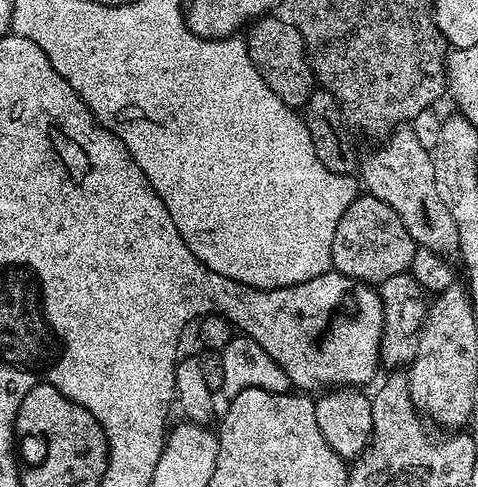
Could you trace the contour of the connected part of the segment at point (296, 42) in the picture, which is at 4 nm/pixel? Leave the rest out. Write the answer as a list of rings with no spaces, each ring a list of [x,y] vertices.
[[[262,16],[248,27],[247,45],[249,55],[255,68],[263,76],[263,80],[283,100],[283,104],[294,108],[304,108],[315,89],[313,66],[309,63],[309,53],[305,51],[303,36],[299,36],[299,28],[288,17]]]

